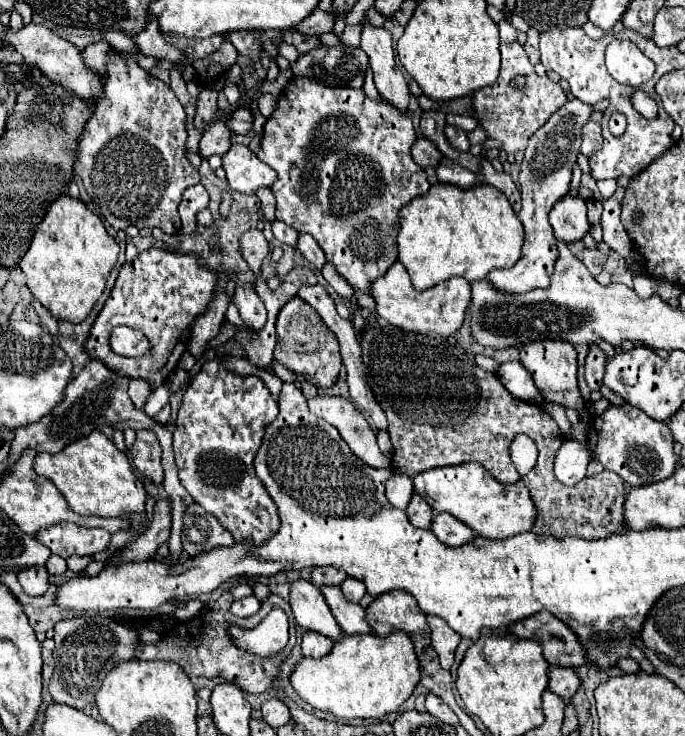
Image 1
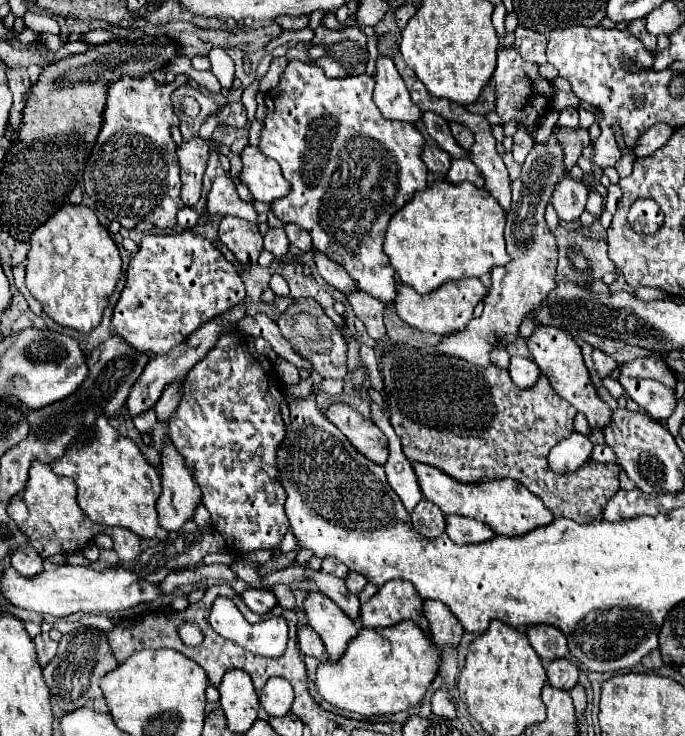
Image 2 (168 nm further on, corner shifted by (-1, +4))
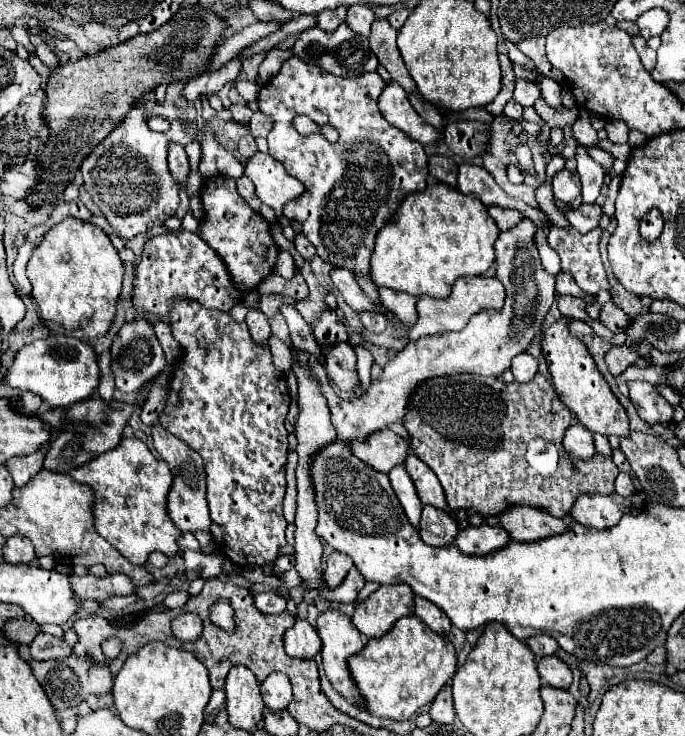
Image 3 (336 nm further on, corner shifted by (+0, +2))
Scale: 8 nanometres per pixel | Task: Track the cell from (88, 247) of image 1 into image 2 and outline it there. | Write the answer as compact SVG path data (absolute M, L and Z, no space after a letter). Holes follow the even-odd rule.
M66 203L58 209L44 225L40 225L30 237L30 249L26 257L26 287L42 303L42 309L58 325L70 327L76 331L92 331L102 317L102 309L108 303L110 293L114 291L120 277L120 251L112 241L106 227L100 225L98 217L86 205Z

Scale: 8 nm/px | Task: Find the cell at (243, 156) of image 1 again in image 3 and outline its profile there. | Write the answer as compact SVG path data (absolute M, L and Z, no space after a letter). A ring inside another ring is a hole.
M255 153L245 165L245 175L255 183L259 199L281 215L287 201L305 193L305 185L291 177L285 167L269 153Z

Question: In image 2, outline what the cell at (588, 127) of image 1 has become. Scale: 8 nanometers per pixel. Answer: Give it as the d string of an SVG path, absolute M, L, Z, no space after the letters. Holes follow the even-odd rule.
M566 107L560 111L560 119L558 125L566 127L566 129L580 129L580 119L578 119L578 109L574 107Z

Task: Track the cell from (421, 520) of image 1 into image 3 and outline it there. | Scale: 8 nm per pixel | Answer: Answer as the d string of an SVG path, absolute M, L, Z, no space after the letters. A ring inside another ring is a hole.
M431 505L423 507L423 515L421 515L421 527L419 527L421 539L427 545L433 547L445 547L445 545L453 545L459 527L455 523L455 519L441 509L435 509Z

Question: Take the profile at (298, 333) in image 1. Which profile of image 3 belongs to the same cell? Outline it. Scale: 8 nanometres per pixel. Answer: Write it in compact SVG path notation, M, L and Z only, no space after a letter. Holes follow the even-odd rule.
M337 343L335 347L327 347L325 369L339 389L353 391L359 387L359 375L357 375L357 367L355 367L355 351L349 343Z

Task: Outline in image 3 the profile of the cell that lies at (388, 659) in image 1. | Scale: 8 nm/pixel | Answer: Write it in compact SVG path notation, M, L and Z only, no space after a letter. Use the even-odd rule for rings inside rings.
M409 615L401 617L389 633L385 633L379 639L369 639L363 651L353 655L349 659L351 675L355 685L359 687L361 695L365 697L365 709L375 717L387 717L387 719L409 719L417 713L423 705L429 705L437 693L451 681L451 677L457 671L457 653L451 641L443 639L441 635L433 633L419 617Z

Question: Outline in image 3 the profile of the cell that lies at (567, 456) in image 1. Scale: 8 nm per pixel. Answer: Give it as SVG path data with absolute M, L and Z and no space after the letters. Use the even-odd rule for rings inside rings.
M575 423L567 429L567 433L563 437L563 447L571 457L591 459L595 455L593 433L589 429L585 429L581 423Z

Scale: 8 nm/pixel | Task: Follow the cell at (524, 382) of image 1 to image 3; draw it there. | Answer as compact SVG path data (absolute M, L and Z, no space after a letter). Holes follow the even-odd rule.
M521 353L513 359L513 365L511 365L511 371L515 375L515 381L529 381L535 373L537 373L537 359L529 353Z

